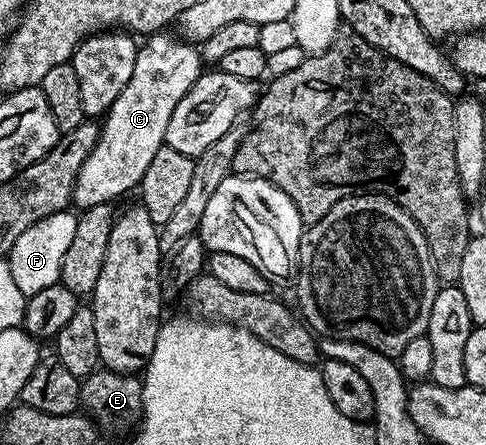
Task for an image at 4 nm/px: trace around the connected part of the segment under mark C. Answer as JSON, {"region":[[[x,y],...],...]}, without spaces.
{"region":[[[155,33],[139,46],[132,77],[128,77],[128,85],[120,89],[120,97],[116,97],[116,101],[101,120],[98,144],[94,146],[92,153],[88,153],[84,165],[80,165],[80,173],[74,182],[72,203],[75,208],[85,209],[113,204],[113,199],[128,194],[133,187],[135,190],[141,184],[144,173],[148,173],[152,157],[156,157],[156,149],[165,144],[168,121],[176,105],[180,105],[188,89],[192,89],[198,76],[203,74],[204,64],[199,48],[189,41],[183,41],[178,37],[173,39],[166,34],[170,33]]]}

